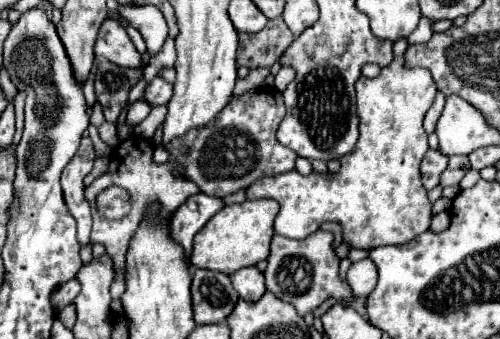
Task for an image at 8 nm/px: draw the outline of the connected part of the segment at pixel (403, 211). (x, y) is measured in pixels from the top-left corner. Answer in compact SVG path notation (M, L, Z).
M398 56L382 68L378 78L360 76L356 82L356 96L360 138L356 148L348 156L340 158L340 170L336 174L310 172L308 176L302 176L296 170L290 170L284 174L258 178L246 188L248 200L268 196L280 204L280 212L274 221L276 234L286 238L304 238L316 232L322 222L338 222L342 226L342 242L360 250L372 250L376 246L410 242L430 228L432 204L420 182L420 162L428 150L428 136L422 128L422 120L436 96L436 84L430 72L426 68L408 68L404 56Z

